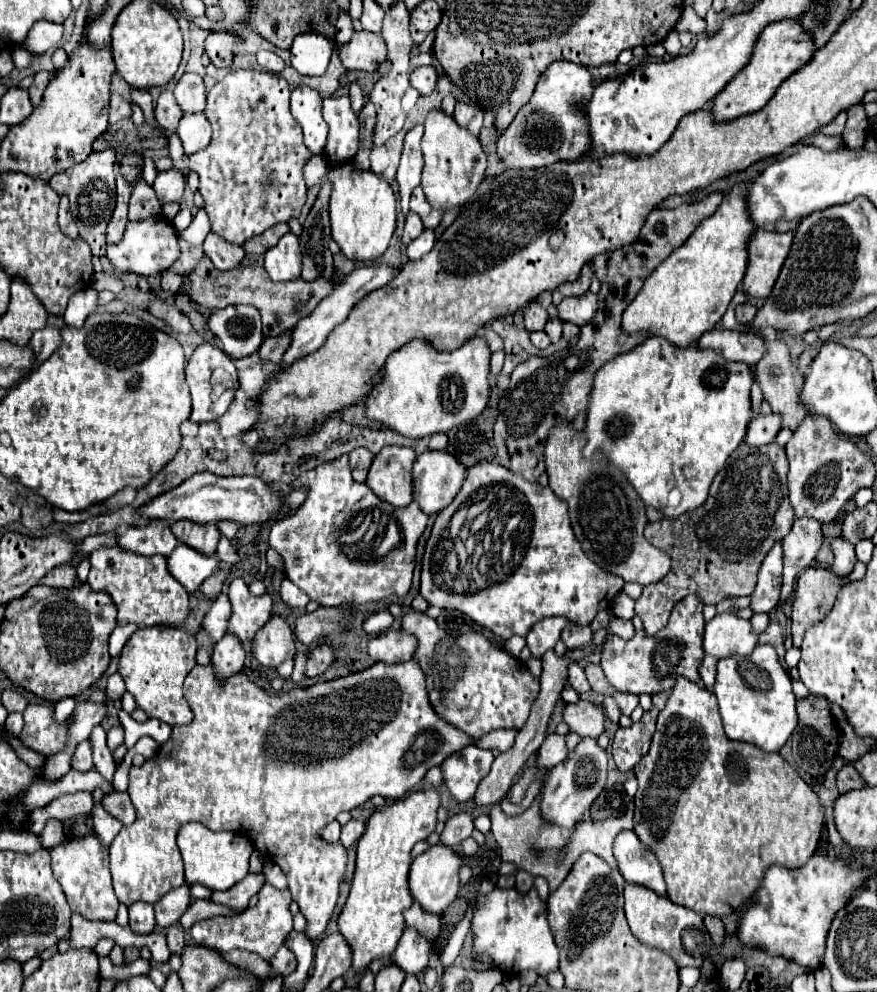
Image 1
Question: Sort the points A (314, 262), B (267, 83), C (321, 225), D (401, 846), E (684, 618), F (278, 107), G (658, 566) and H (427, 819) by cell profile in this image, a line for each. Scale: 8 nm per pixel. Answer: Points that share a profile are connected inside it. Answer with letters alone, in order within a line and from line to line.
A C
B F
D H
E
G

